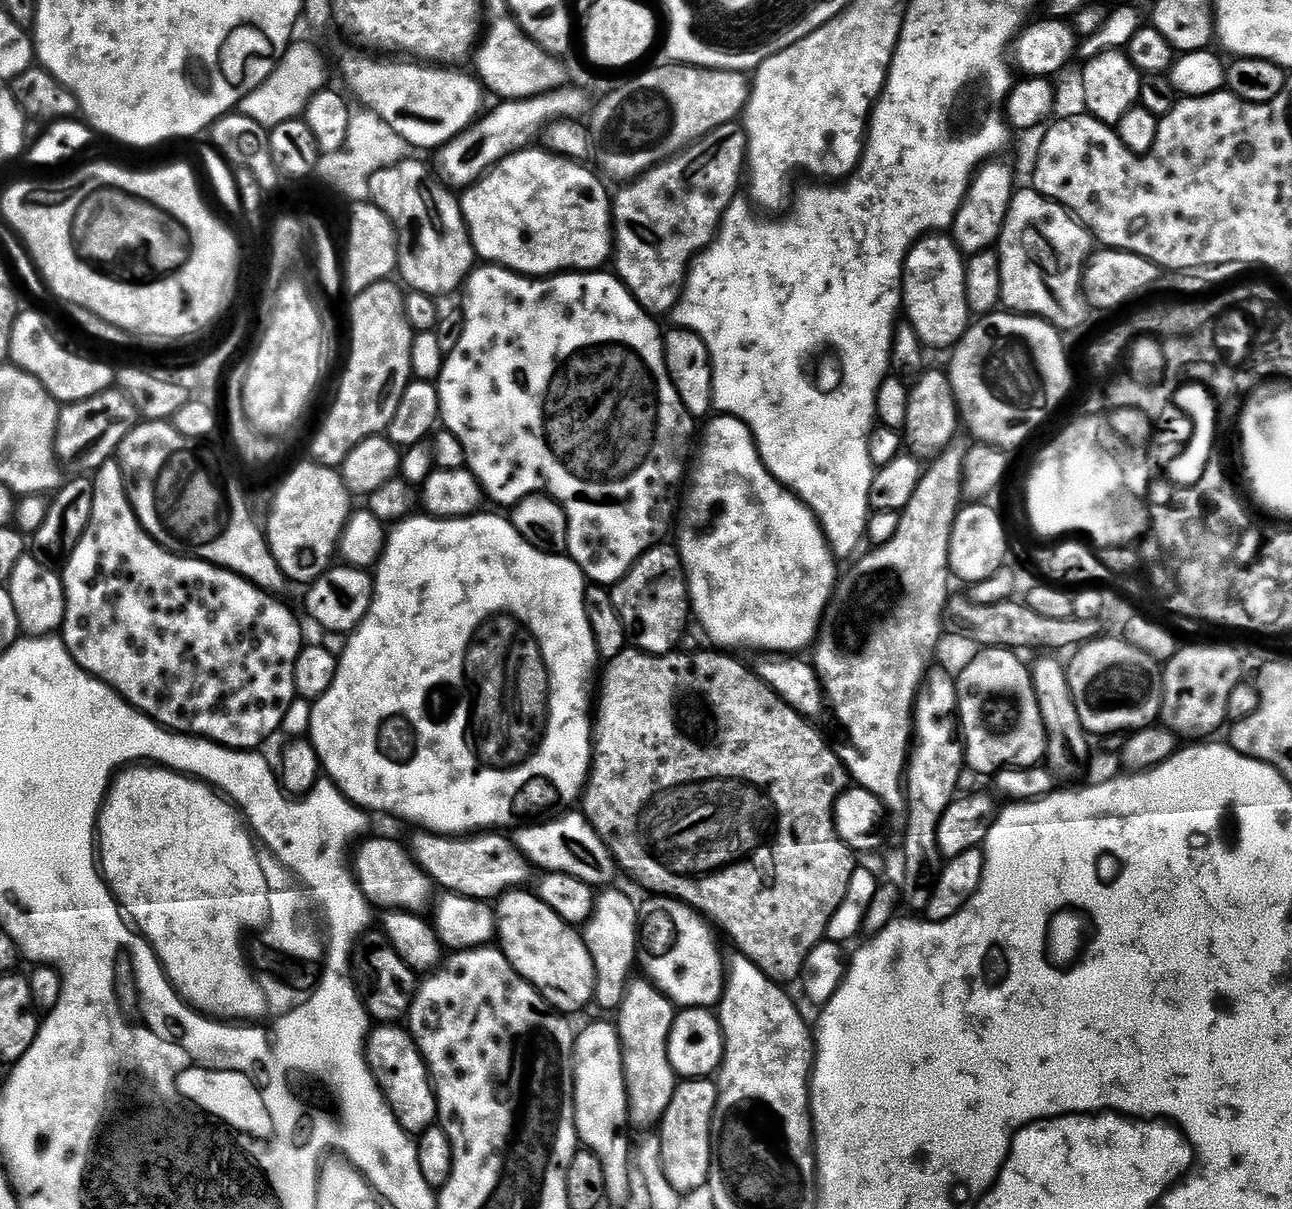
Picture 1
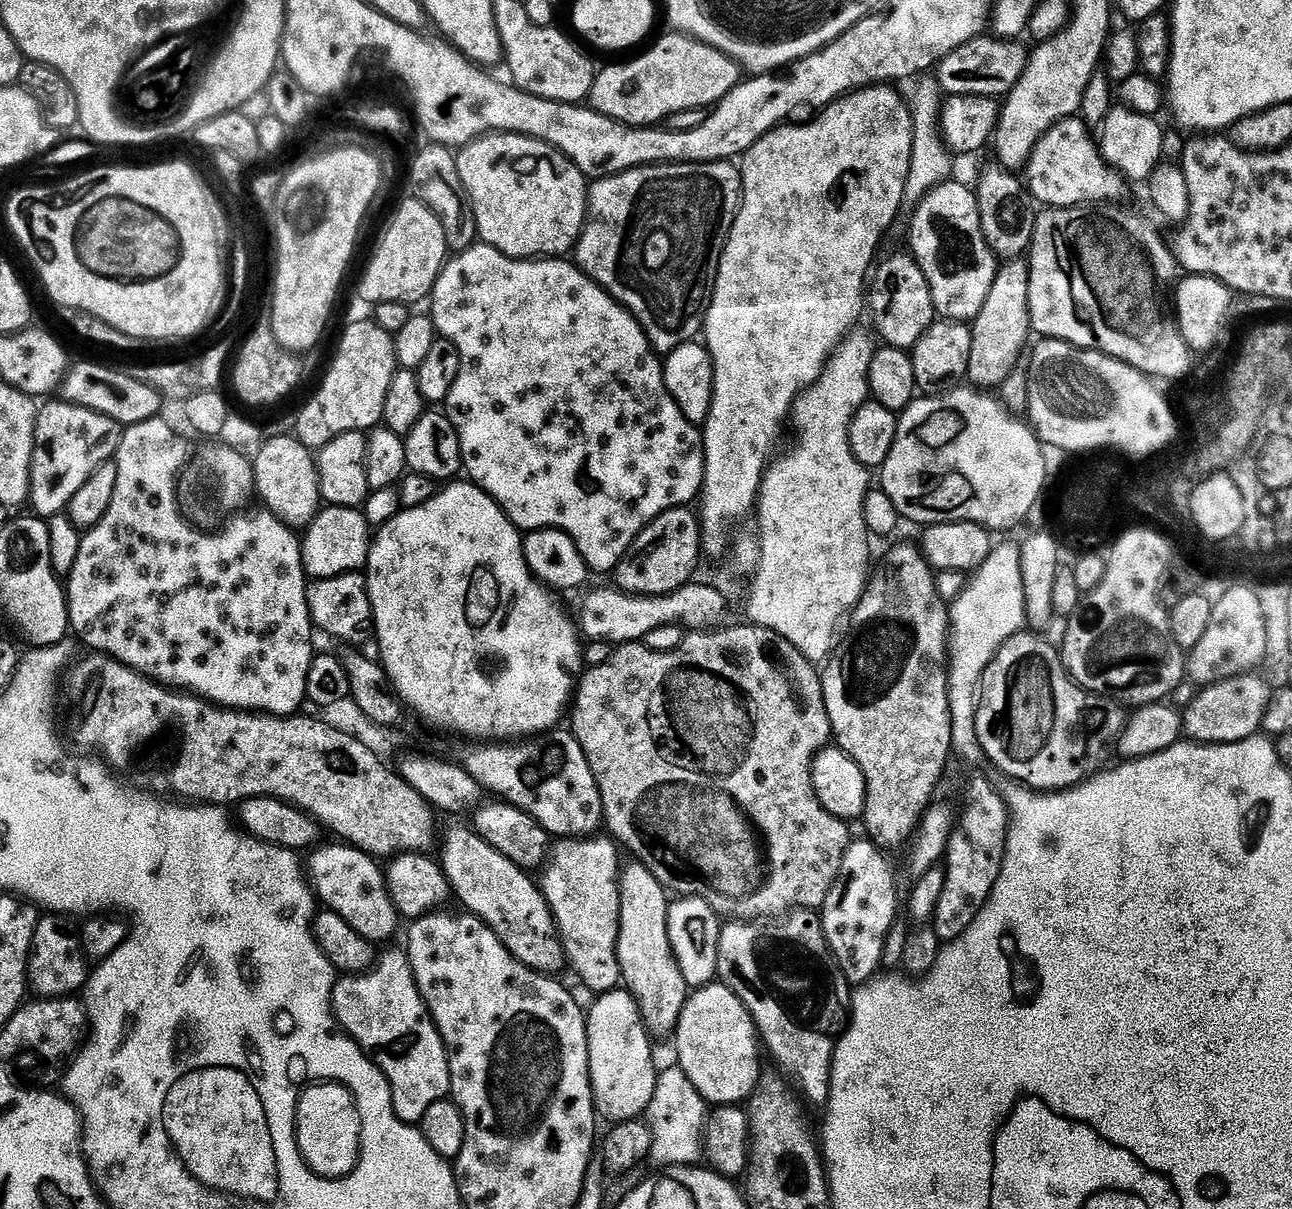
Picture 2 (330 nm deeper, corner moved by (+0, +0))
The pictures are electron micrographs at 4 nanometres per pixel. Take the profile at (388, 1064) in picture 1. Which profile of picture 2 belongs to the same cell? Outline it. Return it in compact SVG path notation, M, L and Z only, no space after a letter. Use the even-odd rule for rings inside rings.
M392 948L389 952L381 951L378 956L378 963L371 970L359 974L344 974L337 979L336 986L332 990L332 1010L336 1014L336 1023L347 1035L351 1036L365 1052L371 1056L373 1062L382 1070L382 1074L388 1079L388 1085L392 1091L392 1105L396 1111L396 1117L404 1124L413 1126L419 1125L421 1118L434 1106L434 1102L449 1099L452 1090L452 1075L450 1074L450 1062L448 1061L448 1048L444 1045L444 1039L441 1038L439 1030L432 1023L432 1015L428 1012L428 1003L422 998L420 988L416 985L416 978L412 963L408 961L407 951Z

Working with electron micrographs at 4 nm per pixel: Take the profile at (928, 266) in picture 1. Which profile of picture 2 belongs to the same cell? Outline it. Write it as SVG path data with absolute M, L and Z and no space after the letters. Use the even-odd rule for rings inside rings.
M949 178L945 180L943 184L937 184L935 188L931 188L917 204L920 205L917 206L916 213L912 216L912 245L910 245L910 251L912 257L918 262L922 274L926 274L926 282L930 286L930 294L936 307L936 315L946 320L971 322L975 320L976 315L980 313L982 306L986 306L986 297L990 295L990 286L994 286L994 278L996 277L998 267L998 257L996 253L992 251L992 248L988 245L986 238L982 234L982 222L980 221L980 211L978 210L975 191L973 191L969 185L967 188L966 185L959 184L956 178Z

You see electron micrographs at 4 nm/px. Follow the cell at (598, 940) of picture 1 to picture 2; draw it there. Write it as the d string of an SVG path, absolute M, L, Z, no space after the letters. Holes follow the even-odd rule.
M593 835L591 838L560 838L551 845L543 865L544 877L538 883L546 902L552 908L552 917L564 943L567 963L576 971L575 979L590 986L598 994L611 992L621 983L620 959L618 958L618 938L620 937L620 881L622 860L616 857L618 844L607 835Z

